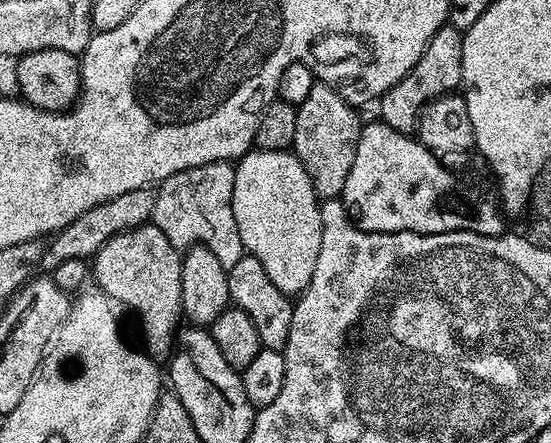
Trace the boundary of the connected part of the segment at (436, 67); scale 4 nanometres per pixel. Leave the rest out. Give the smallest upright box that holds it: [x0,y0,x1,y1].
[378,24,464,136]

